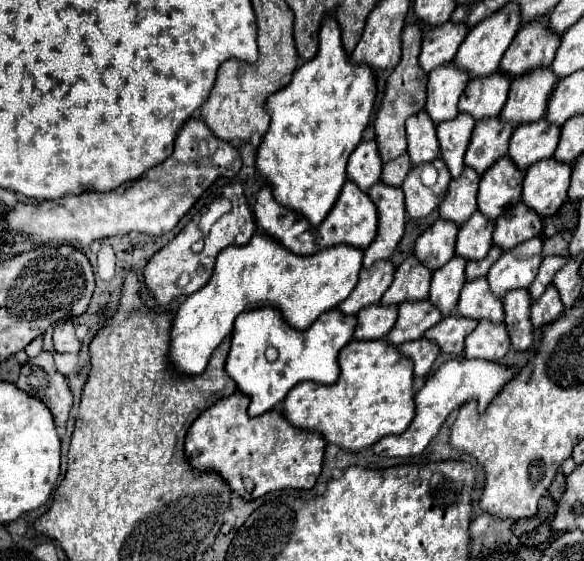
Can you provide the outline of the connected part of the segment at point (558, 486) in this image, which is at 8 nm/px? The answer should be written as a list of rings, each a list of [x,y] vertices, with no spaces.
[[[559,471],[559,473],[555,475],[551,487],[549,487],[549,493],[551,493],[551,497],[553,497],[555,501],[559,501],[559,499],[563,497],[563,491],[565,491],[565,475],[563,475],[563,471]]]

